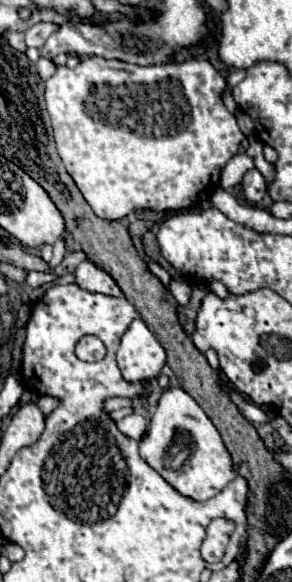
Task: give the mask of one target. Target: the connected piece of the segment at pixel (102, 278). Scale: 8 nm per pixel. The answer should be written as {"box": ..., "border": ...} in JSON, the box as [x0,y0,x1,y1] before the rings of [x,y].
{"box":[75,259,123,297],"border":[[[85,259],[77,271],[75,271],[75,279],[77,283],[87,289],[87,291],[95,291],[95,293],[103,293],[103,295],[113,295],[119,297],[123,295],[121,289],[117,287],[117,283],[113,281],[113,277],[109,273],[105,273],[101,267],[97,267],[93,261]]]}

